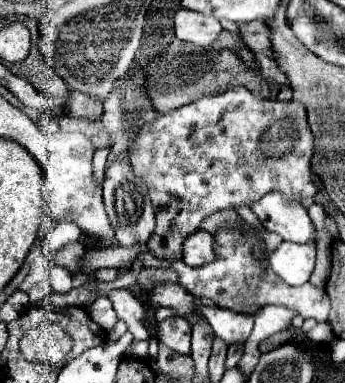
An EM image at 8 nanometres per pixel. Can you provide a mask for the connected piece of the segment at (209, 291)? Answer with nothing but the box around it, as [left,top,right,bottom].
[139,217,329,321]

